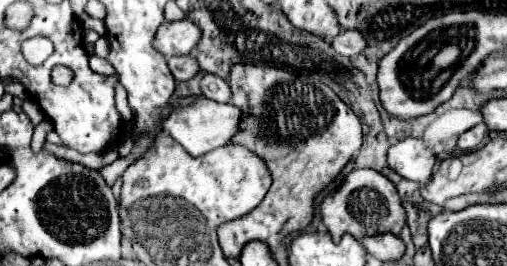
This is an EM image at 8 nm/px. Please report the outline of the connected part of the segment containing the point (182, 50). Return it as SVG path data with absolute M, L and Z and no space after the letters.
M186 17L180 21L164 21L156 33L154 47L170 57L170 55L190 55L192 49L200 43L200 27Z

